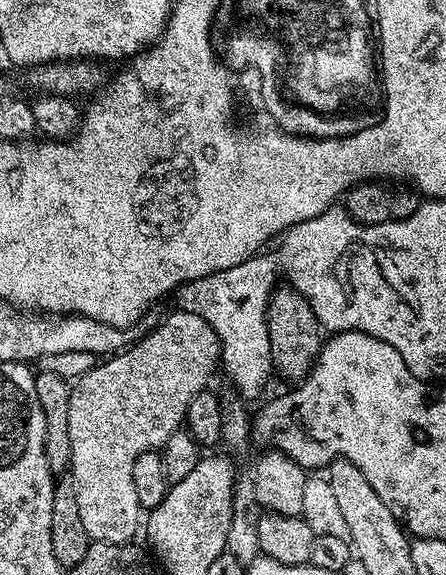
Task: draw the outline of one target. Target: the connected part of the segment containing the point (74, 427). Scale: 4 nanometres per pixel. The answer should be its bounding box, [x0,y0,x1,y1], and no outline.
[66,310,222,543]

